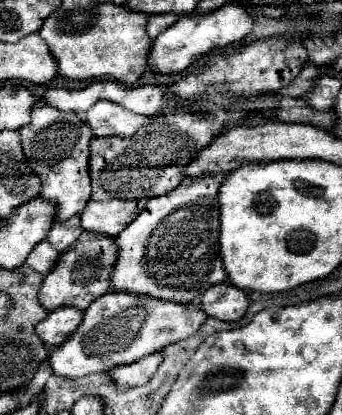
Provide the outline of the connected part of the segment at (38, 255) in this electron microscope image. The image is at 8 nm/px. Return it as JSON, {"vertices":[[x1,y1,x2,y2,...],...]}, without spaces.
{"vertices":[[44,240,44,242,40,242,40,244,30,252,26,264,28,264,32,270,36,270,36,272,40,272,42,276,46,276,46,274,54,268,56,260,58,260,58,252,50,246,48,240]]}

